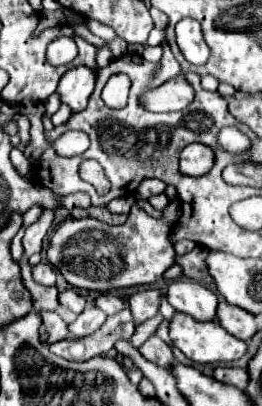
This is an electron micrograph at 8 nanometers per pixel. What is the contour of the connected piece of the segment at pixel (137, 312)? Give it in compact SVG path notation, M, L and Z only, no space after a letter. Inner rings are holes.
M153 288L131 294L129 308L133 314L133 322L143 324L145 320L153 318L159 312L159 298L161 298L161 292L153 290Z

